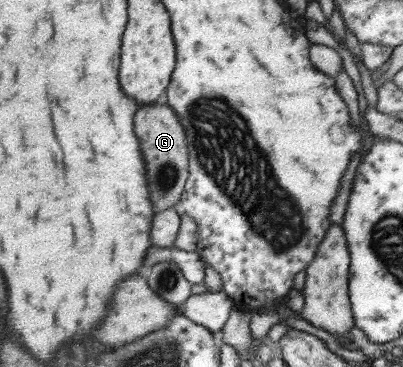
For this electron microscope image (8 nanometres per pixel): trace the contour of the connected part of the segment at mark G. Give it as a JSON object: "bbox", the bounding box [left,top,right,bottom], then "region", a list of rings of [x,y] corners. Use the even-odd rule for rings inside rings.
{"bbox":[136,104,188,212],"region":[[[144,104],[136,114],[136,133],[147,158],[148,181],[155,212],[172,208],[181,201],[188,181],[188,137],[178,113],[168,105]]]}

